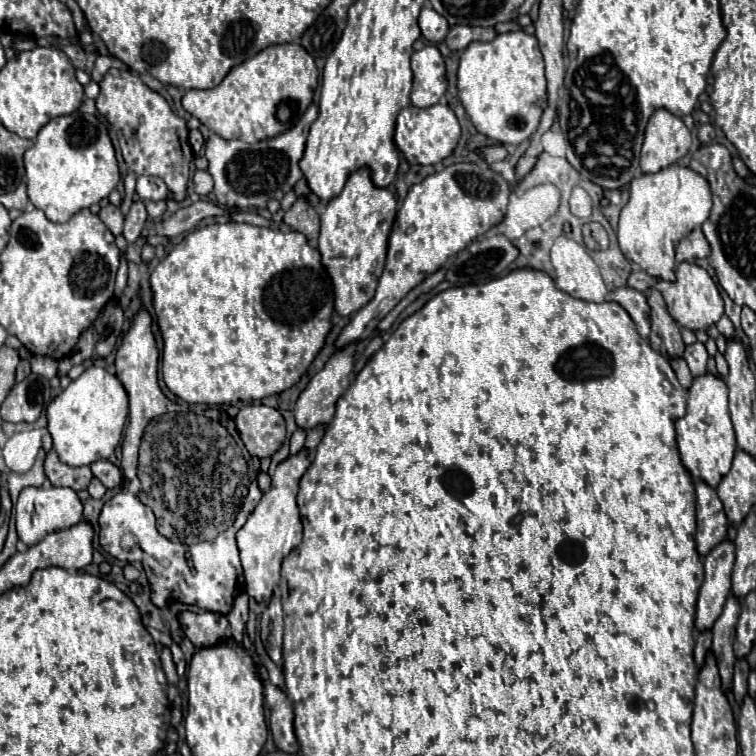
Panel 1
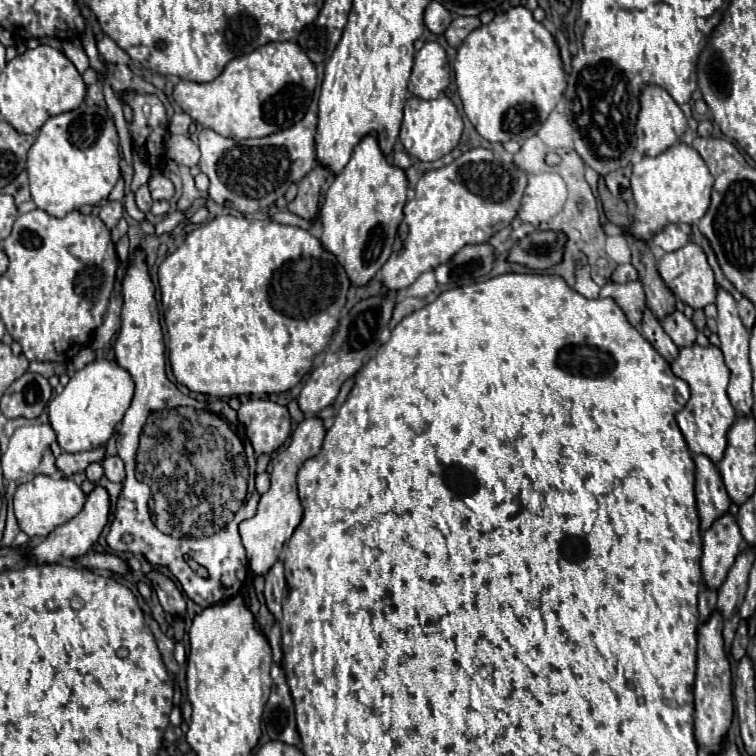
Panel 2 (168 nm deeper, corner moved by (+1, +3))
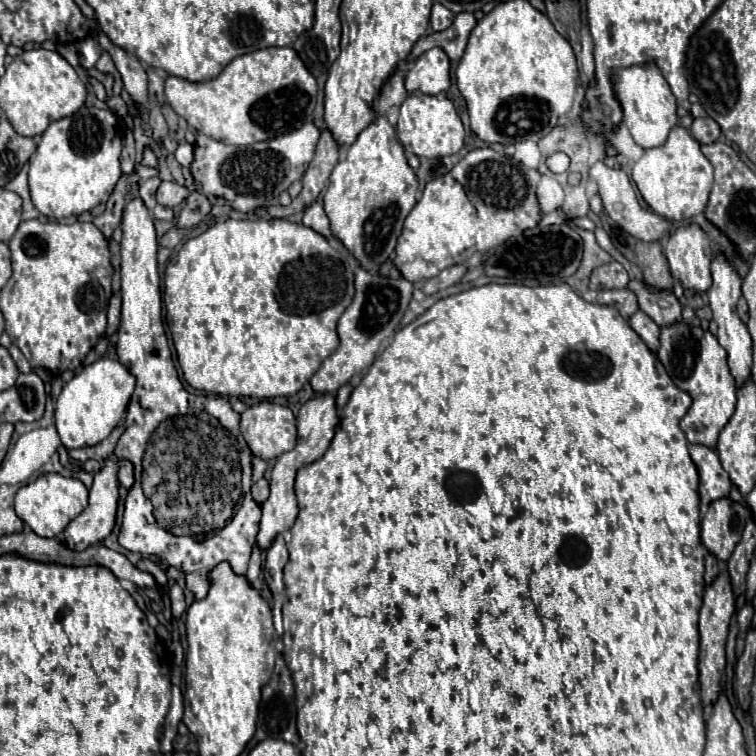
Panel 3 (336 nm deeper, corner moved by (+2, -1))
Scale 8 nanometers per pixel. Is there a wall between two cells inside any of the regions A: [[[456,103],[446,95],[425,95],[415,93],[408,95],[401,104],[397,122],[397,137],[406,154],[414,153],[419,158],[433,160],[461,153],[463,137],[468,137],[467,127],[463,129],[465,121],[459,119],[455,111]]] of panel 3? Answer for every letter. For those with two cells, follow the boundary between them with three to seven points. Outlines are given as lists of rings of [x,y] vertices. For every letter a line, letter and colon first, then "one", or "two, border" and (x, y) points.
A: one

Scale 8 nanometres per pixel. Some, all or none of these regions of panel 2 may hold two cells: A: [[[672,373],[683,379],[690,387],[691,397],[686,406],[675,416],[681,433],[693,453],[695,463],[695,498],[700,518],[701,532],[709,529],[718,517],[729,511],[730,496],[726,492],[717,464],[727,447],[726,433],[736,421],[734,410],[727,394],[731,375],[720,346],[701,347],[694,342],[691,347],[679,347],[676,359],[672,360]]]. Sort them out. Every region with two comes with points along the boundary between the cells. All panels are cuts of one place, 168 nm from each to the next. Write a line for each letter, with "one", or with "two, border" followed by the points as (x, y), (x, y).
A: two, border (693, 454), (705, 454), (717, 463)

